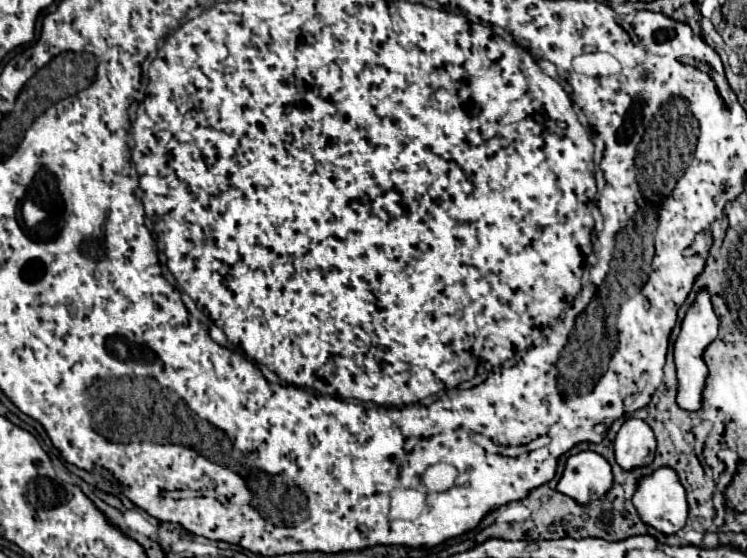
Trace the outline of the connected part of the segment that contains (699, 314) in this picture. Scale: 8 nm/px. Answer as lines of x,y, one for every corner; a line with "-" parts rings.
700,288
696,294
696,302
690,306
690,310
686,312
686,316
682,320
678,340
674,342
674,362
676,362
676,374
678,374
678,398
676,398
676,402
684,410
698,410
700,408
702,388
704,388
704,380
708,376
708,368
702,360
702,352
716,338
718,324
720,322
712,310
708,288

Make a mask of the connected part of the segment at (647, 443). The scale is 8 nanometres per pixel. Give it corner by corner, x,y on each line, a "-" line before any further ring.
628,418
618,430
614,440
616,462
624,470
644,466
646,458
654,454
654,450
656,450
656,440
650,426
644,420

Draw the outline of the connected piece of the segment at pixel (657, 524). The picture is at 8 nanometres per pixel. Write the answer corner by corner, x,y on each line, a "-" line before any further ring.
660,466
656,468
652,474
642,476
638,480
636,492
632,496
632,504
636,508
636,512
640,514
640,518
654,526
658,532
662,534
674,534
680,528
684,528
686,524
686,516
688,516
688,502
686,502
686,490
678,480
678,474
670,468
670,466

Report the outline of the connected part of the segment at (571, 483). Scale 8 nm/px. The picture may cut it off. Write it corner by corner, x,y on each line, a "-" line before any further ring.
586,450
566,460
564,472
556,490
574,498
580,504
598,500
612,486
612,470
604,456

